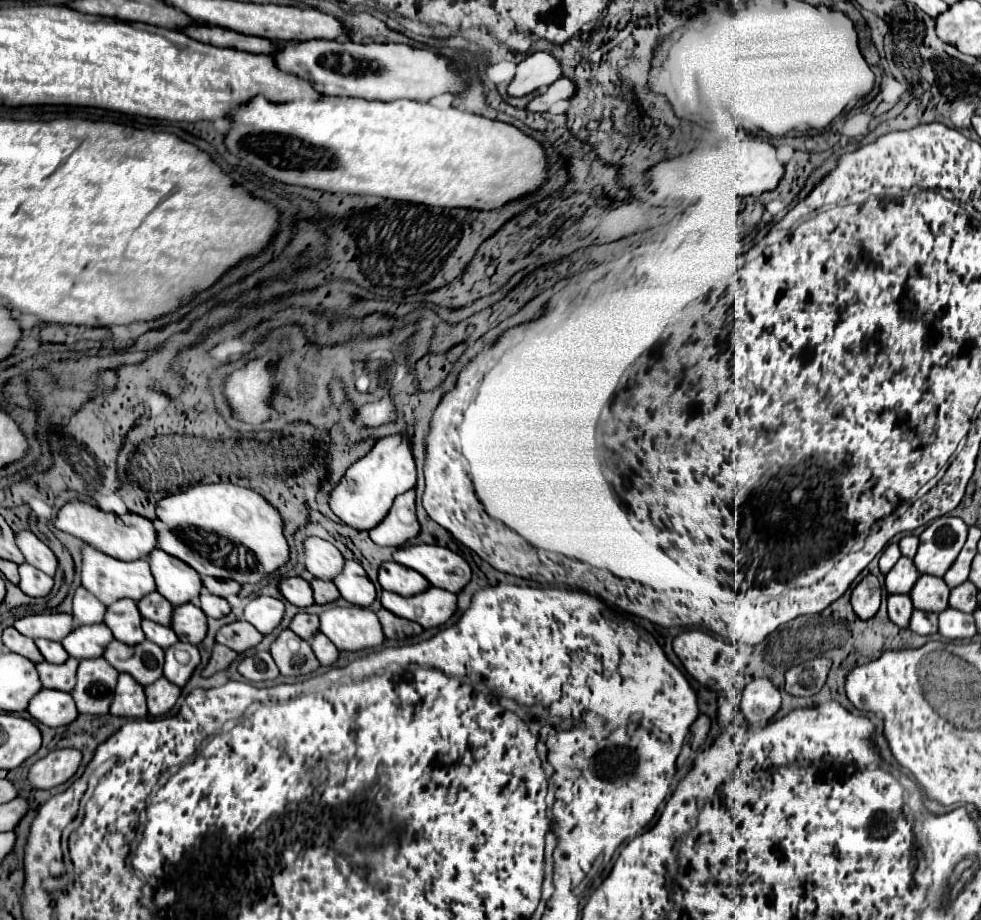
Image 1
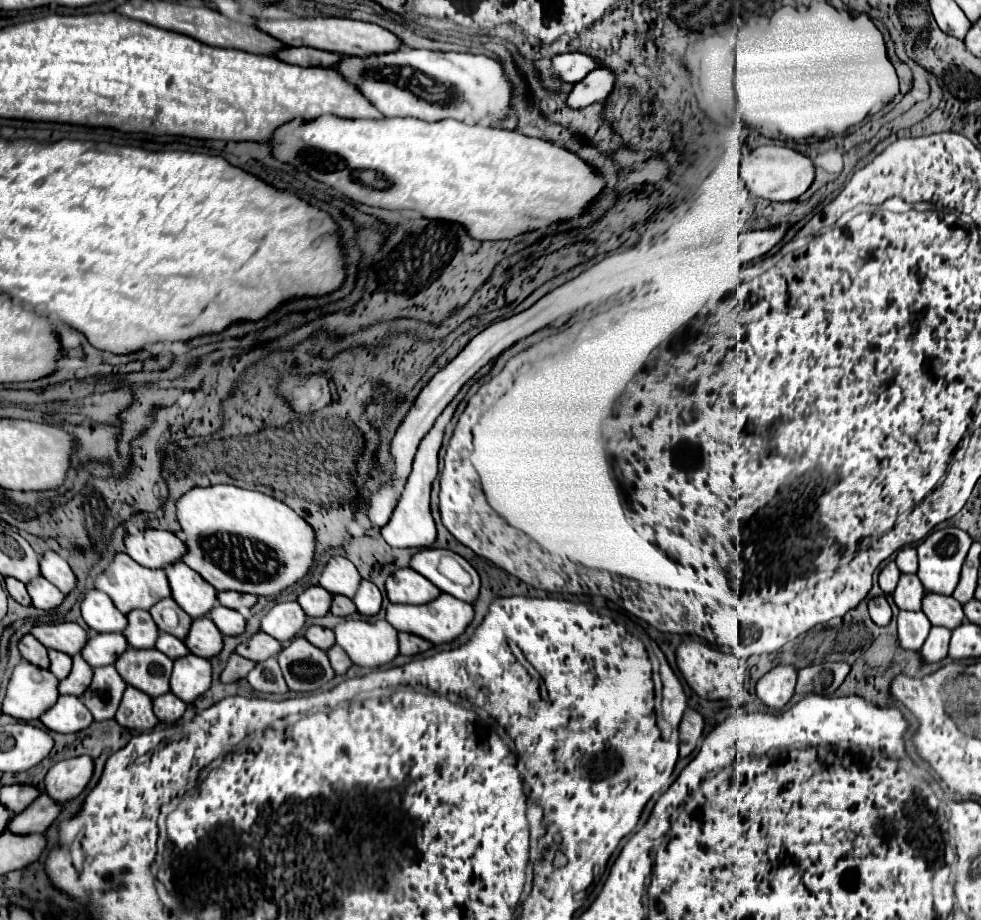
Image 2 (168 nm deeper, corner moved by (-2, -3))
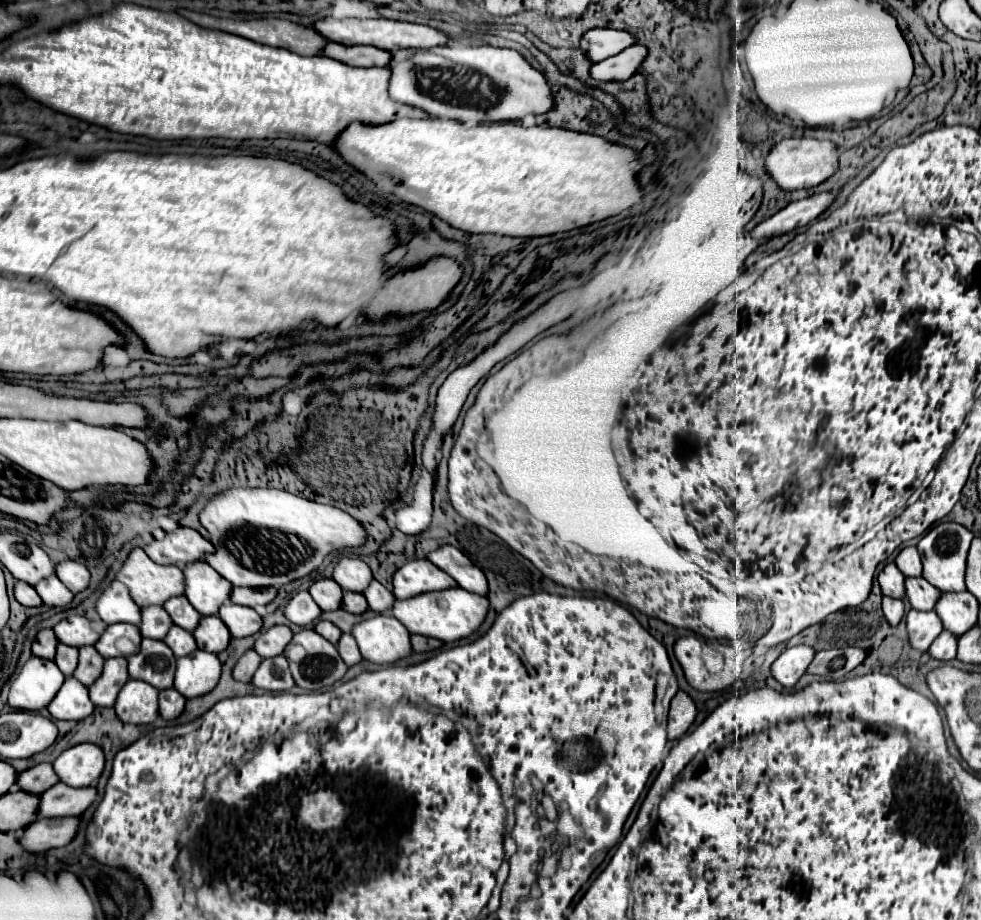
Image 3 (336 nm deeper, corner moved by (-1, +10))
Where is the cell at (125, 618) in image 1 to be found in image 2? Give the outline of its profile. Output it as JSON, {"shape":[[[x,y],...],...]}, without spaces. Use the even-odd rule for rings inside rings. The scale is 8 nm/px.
{"shape":[[[133,610],[127,614],[129,626],[125,628],[125,638],[131,648],[153,648],[155,640],[159,636],[159,628],[155,626],[155,620],[145,610]]]}

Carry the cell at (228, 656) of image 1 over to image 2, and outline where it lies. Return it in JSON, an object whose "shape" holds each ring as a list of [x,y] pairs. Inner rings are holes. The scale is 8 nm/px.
{"shape":[[[231,654],[227,666],[225,666],[223,674],[221,674],[221,682],[223,682],[223,684],[237,682],[237,680],[245,678],[251,668],[255,668],[255,664],[253,664],[251,660],[247,660],[247,658],[239,656],[239,654]]]}

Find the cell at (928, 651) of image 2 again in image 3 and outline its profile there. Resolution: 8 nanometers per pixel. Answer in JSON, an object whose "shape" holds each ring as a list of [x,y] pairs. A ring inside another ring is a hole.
{"shape":[[[942,631],[930,645],[928,653],[934,659],[954,659],[956,657],[956,635],[950,635],[950,631]]]}

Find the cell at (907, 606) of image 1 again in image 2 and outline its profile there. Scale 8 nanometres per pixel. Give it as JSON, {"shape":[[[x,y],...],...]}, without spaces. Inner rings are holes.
{"shape":[[[901,610],[897,616],[897,630],[901,648],[919,652],[923,640],[927,640],[927,632],[931,630],[931,622],[923,612],[905,612]]]}

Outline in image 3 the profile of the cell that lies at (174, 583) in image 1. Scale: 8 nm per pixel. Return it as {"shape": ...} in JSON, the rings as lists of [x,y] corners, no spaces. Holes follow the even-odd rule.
{"shape":[[[206,561],[188,563],[182,569],[186,599],[200,615],[216,615],[218,607],[230,597],[232,585],[226,583]]]}

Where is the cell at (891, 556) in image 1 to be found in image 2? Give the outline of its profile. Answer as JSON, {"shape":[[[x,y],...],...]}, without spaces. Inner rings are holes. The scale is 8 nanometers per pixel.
{"shape":[[[893,562],[887,564],[881,570],[881,574],[879,574],[879,586],[881,586],[883,594],[893,594],[895,592],[895,584],[899,582],[899,576],[901,576],[901,572],[899,572],[899,568]]]}

